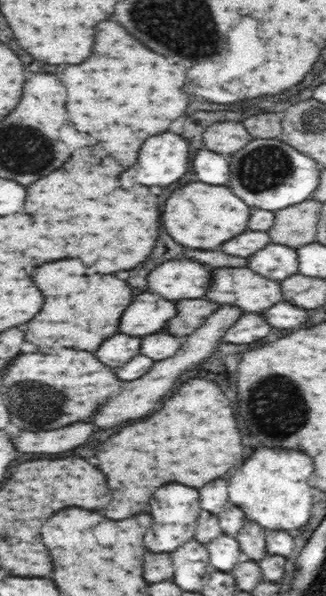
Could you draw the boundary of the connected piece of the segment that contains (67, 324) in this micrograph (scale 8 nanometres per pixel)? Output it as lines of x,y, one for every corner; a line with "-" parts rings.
56,260
32,272
34,284
44,294
44,308
26,326
26,342
46,340
46,352
60,354
68,348
94,352
106,338
118,332
120,316
132,302
132,290
124,280
84,272
80,260

